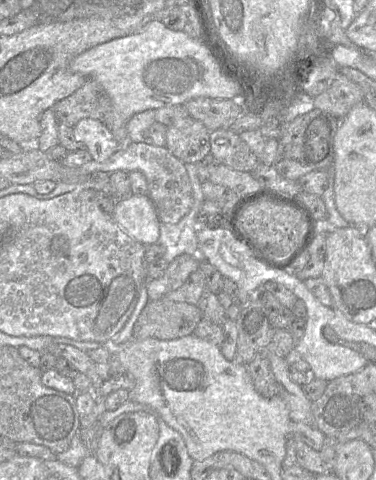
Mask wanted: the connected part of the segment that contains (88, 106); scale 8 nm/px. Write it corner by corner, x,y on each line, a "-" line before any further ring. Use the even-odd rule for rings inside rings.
92,80
69,97
59,101
53,111
59,124
75,126
81,119
92,118
104,123
111,131
113,105
107,94

